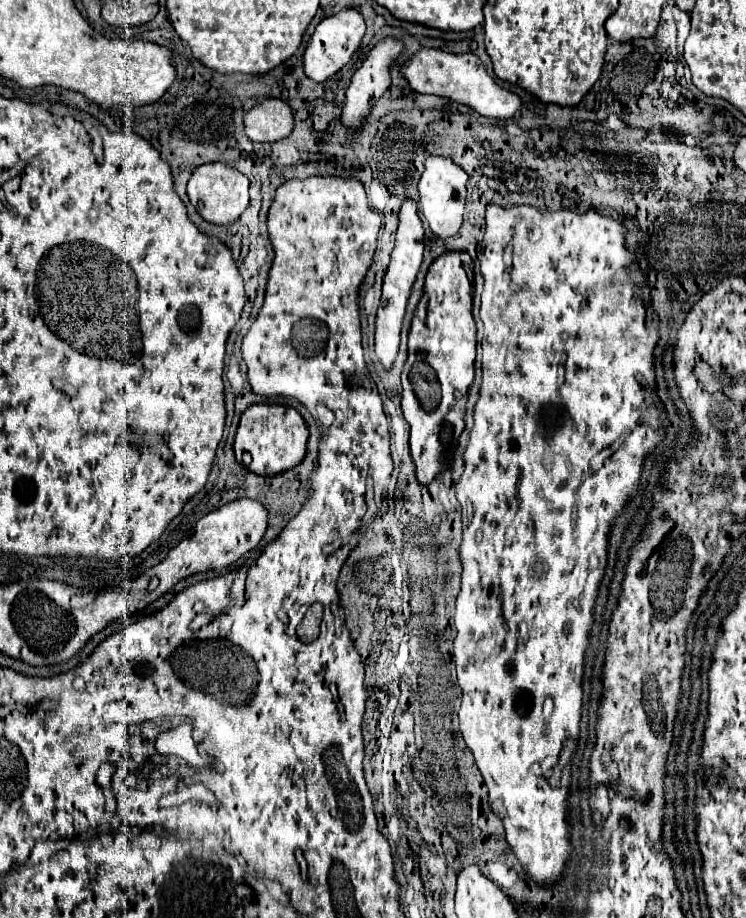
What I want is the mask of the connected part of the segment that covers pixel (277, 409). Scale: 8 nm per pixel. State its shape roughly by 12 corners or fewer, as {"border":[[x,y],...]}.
{"border":[[252,404],[234,450],[270,476],[306,456],[308,426],[298,410]]}

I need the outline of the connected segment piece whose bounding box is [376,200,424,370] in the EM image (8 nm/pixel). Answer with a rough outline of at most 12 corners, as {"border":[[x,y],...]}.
{"border":[[404,200],[376,318],[376,354],[392,368],[424,258],[416,202]]}

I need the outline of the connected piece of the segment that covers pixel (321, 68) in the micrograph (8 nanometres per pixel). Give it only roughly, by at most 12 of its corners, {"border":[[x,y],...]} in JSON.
{"border":[[354,8],[322,18],[302,56],[304,74],[328,80],[364,36]]}

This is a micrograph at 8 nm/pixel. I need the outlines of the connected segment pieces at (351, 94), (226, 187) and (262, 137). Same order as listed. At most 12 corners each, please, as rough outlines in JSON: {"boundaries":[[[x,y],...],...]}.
{"boundaries":[[[380,40],[354,72],[340,122],[362,130],[402,50]],[[222,162],[202,164],[188,198],[212,224],[248,208],[248,178]],[[266,98],[246,114],[254,142],[278,142],[294,128],[292,108]]]}

